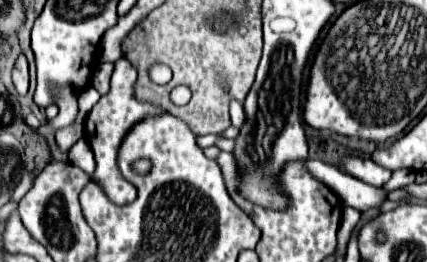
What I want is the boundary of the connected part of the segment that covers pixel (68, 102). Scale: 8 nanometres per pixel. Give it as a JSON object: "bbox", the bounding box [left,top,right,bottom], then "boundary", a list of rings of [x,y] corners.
{"bbox":[48,88,78,132],"boundary":[[[66,88],[66,90],[58,92],[56,106],[60,108],[60,112],[58,112],[56,118],[48,120],[48,124],[54,128],[54,132],[76,124],[76,116],[78,116],[78,102],[76,102],[76,98],[78,98],[78,94],[74,90]]]}

